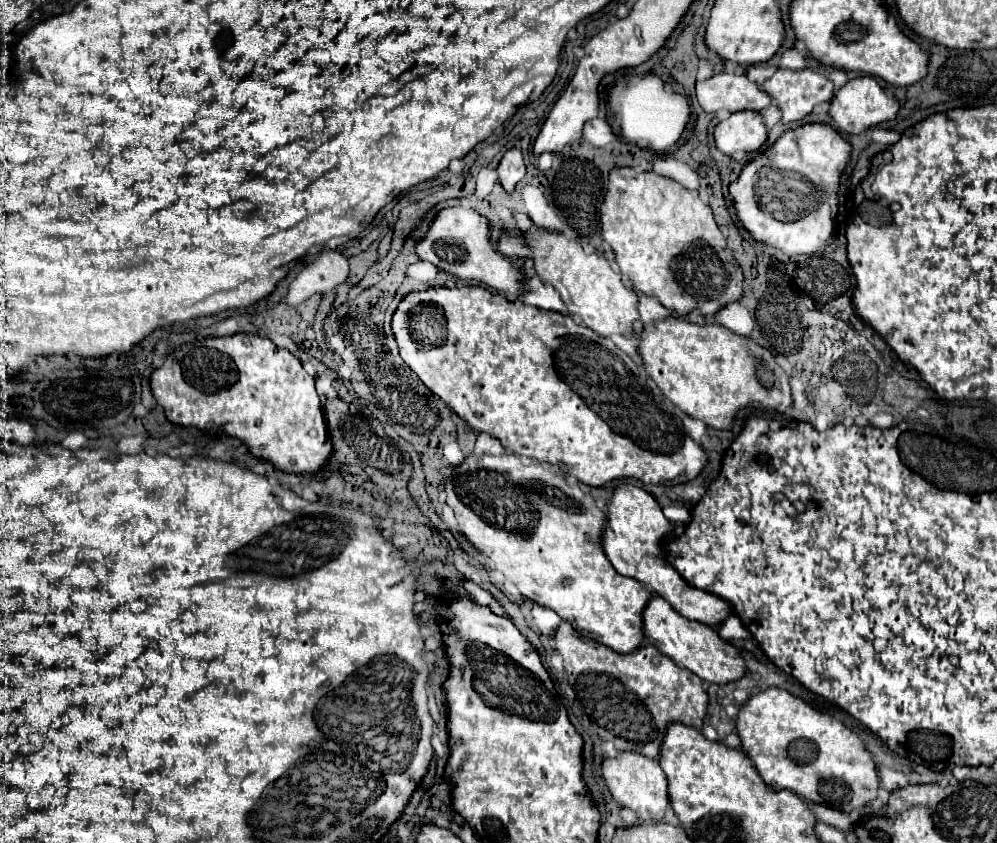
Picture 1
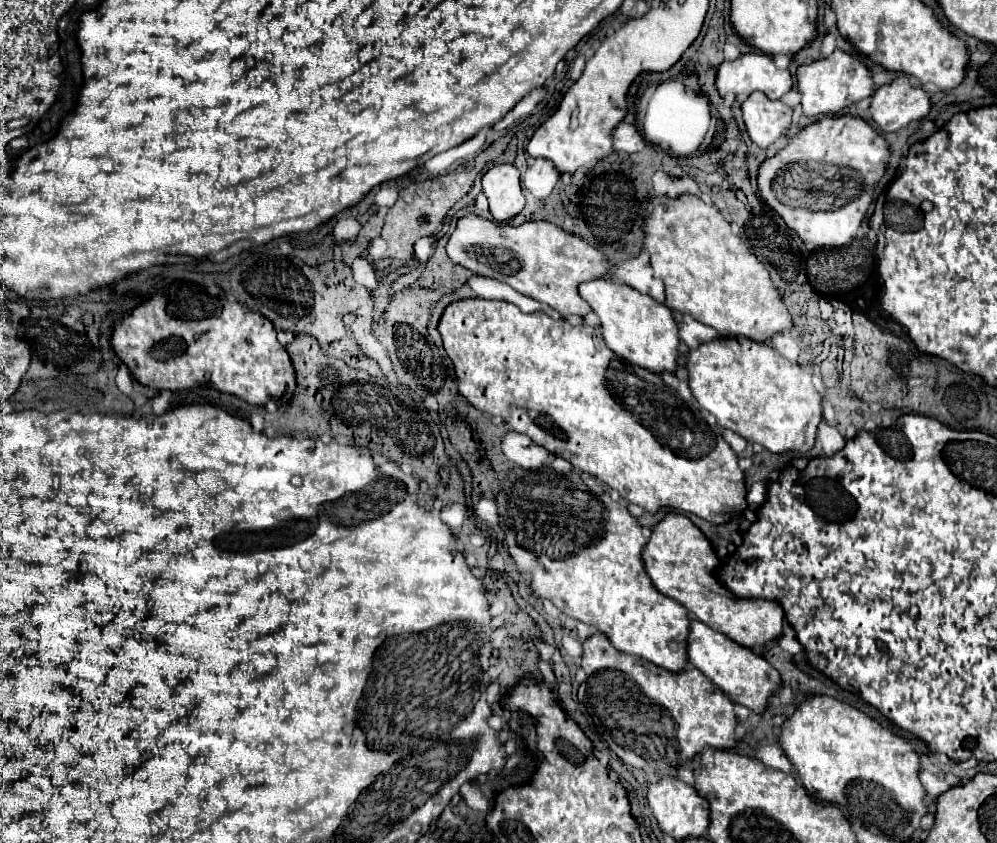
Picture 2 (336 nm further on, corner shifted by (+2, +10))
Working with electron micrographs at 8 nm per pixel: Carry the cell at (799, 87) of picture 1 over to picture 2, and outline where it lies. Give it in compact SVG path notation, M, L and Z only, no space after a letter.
M834 50L830 56L814 60L812 64L800 64L796 70L798 92L802 94L802 110L806 116L820 116L838 112L856 100L870 98L874 92L874 82L866 66L842 50Z

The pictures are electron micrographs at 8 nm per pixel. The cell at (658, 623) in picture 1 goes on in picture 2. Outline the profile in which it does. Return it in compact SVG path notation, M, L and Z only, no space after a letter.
M692 620L692 624L690 624L686 654L688 654L688 664L692 668L698 668L726 696L730 696L734 702L738 702L754 712L762 712L768 706L768 698L780 686L780 674L764 656L752 652L746 646L738 646L734 640L726 638L720 632L706 628L698 620Z

